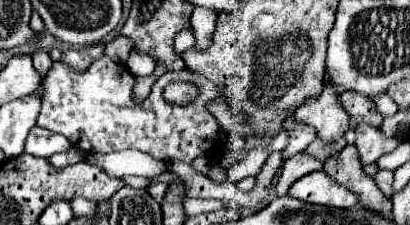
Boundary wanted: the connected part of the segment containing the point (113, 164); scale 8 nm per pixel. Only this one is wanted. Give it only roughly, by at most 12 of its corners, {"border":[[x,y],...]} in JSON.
{"border":[[140,151],[90,155],[112,177],[164,173],[166,163]]}

